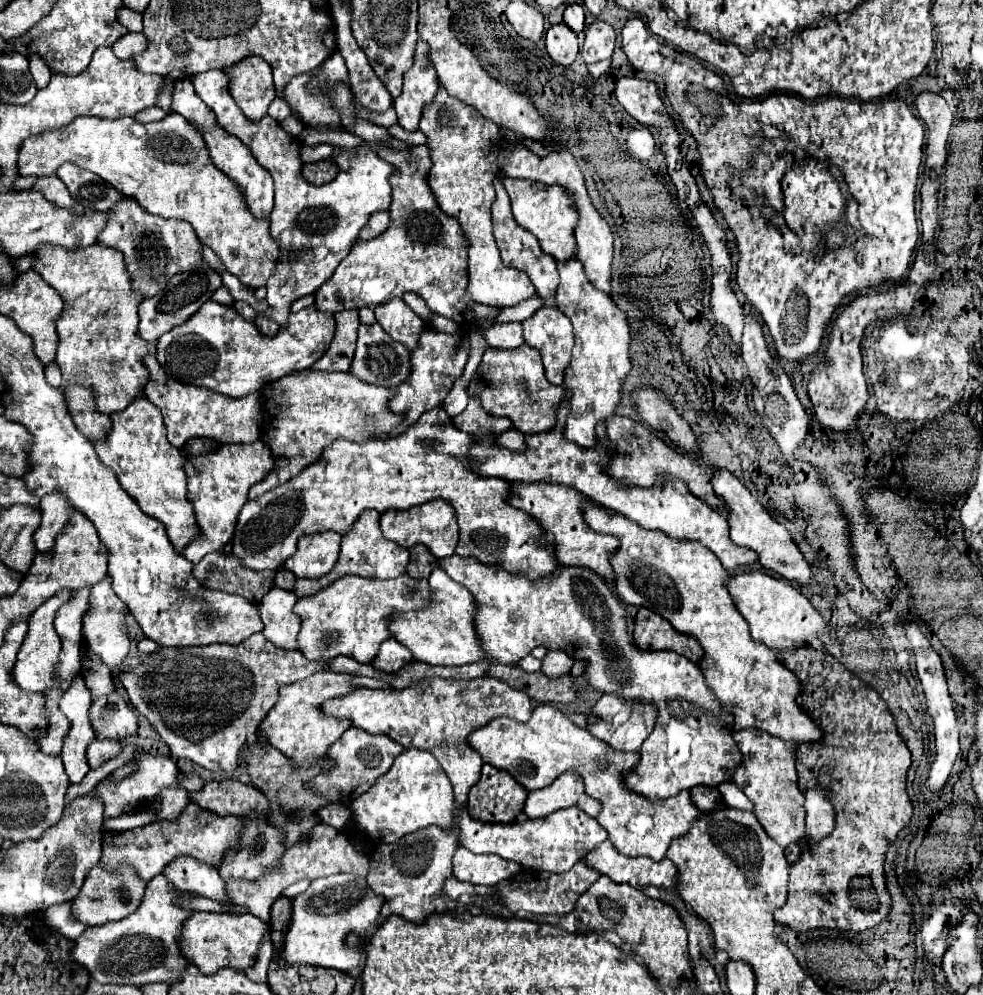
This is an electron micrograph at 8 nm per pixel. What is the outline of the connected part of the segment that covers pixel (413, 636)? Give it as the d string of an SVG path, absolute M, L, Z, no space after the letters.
M434 568L430 574L430 596L434 596L434 604L430 604L426 612L406 612L406 616L394 616L394 624L390 624L390 638L404 644L416 660L428 664L462 666L486 660L474 632L472 594L462 584L454 582L442 568Z

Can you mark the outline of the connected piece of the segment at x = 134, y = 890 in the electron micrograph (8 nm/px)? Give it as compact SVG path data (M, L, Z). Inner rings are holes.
M98 862L86 876L84 886L80 888L80 894L72 900L74 920L78 920L86 926L102 926L110 920L120 920L122 916L132 914L140 906L144 888L146 888L146 882L142 884L142 880L136 876L134 868L120 864L118 870L110 872L110 870L106 870L106 866L102 866L102 862Z

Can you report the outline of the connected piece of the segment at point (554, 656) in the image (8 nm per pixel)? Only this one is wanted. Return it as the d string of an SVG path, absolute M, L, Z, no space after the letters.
M548 650L546 656L542 658L542 672L546 676L564 676L566 672L570 672L574 660L562 652L562 650Z

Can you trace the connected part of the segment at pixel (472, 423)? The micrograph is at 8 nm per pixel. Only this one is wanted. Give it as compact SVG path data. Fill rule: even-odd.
M472 396L466 410L458 416L452 418L452 424L458 430L464 430L468 434L474 434L478 428L482 432L486 430L494 430L494 432L504 432L512 426L512 422L508 418L498 418L498 416L488 416L488 413L482 408L482 402L478 400L478 396Z

